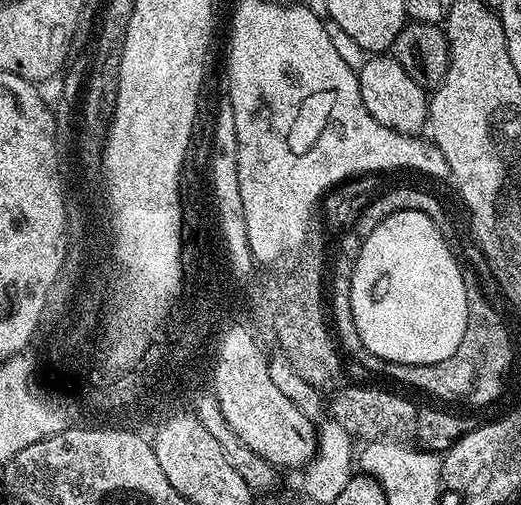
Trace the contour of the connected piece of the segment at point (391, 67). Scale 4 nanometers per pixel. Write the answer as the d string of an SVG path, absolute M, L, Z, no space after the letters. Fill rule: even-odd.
M370 55L357 70L360 99L368 107L368 115L384 127L397 133L418 135L428 125L428 93L396 63L393 55Z

